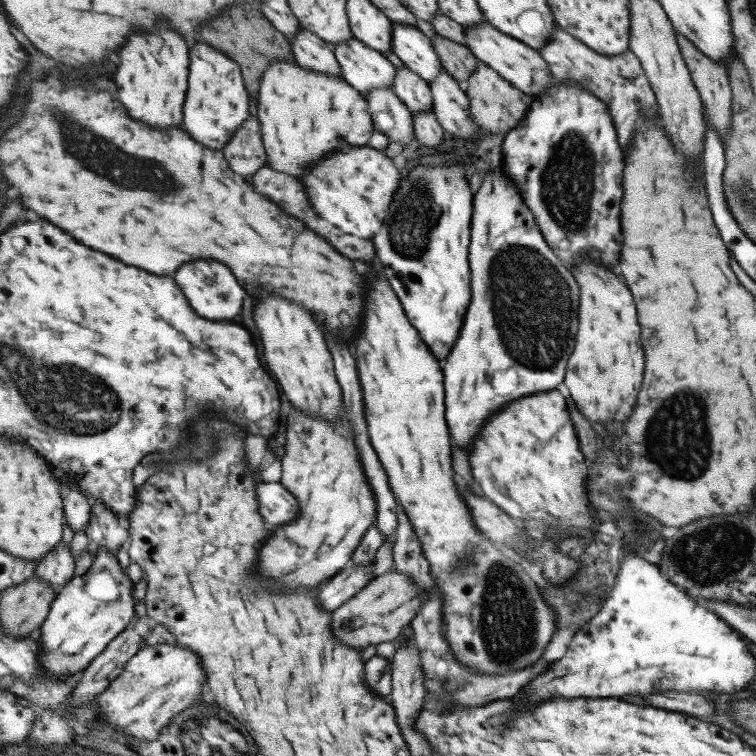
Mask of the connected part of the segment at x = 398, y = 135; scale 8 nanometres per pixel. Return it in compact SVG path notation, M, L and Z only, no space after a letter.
M391 87L371 89L366 99L374 128L385 134L389 141L400 142L404 146L416 138L415 114Z

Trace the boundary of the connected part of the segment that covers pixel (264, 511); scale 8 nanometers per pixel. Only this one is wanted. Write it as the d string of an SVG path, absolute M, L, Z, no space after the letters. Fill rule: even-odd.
M261 482L257 486L261 515L275 527L295 522L301 514L301 503L281 482Z

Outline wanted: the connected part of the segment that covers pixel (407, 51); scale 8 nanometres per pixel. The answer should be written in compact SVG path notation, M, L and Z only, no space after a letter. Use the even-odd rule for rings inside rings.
M393 22L393 51L405 66L417 71L429 84L444 69L432 39L415 25Z

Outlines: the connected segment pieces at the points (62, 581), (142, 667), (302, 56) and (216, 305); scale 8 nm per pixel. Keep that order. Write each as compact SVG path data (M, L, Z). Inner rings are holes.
M61 542L53 551L37 562L38 568L34 574L47 581L53 589L61 592L62 588L75 576L75 555L71 551L71 544Z
M153 644L143 647L130 660L123 674L100 694L97 701L107 723L139 741L155 741L177 714L195 705L201 692L206 691L209 692L207 671L197 651L179 644Z
M301 26L301 31L291 40L297 63L310 71L321 71L343 77L343 68L333 46L319 35Z
M197 260L185 264L181 270L177 270L175 282L181 286L181 290L185 290L185 296L189 298L189 302L193 302L197 314L205 314L205 318L231 320L243 310L245 296L247 296L245 288L239 284L231 268L217 260Z

